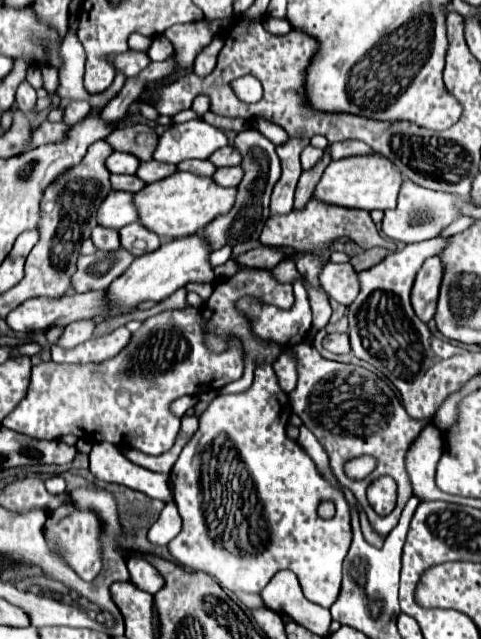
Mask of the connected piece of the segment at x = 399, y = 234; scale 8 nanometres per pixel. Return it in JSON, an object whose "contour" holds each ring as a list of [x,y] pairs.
{"contour":[[[404,180],[400,194],[398,194],[398,206],[394,210],[386,210],[384,212],[384,220],[382,220],[382,232],[392,238],[392,240],[400,240],[404,244],[412,244],[412,242],[422,242],[428,238],[438,236],[438,232],[448,226],[456,216],[458,210],[452,206],[452,200],[456,200],[456,196],[450,194],[436,194],[428,188],[416,186],[410,180]]]}

